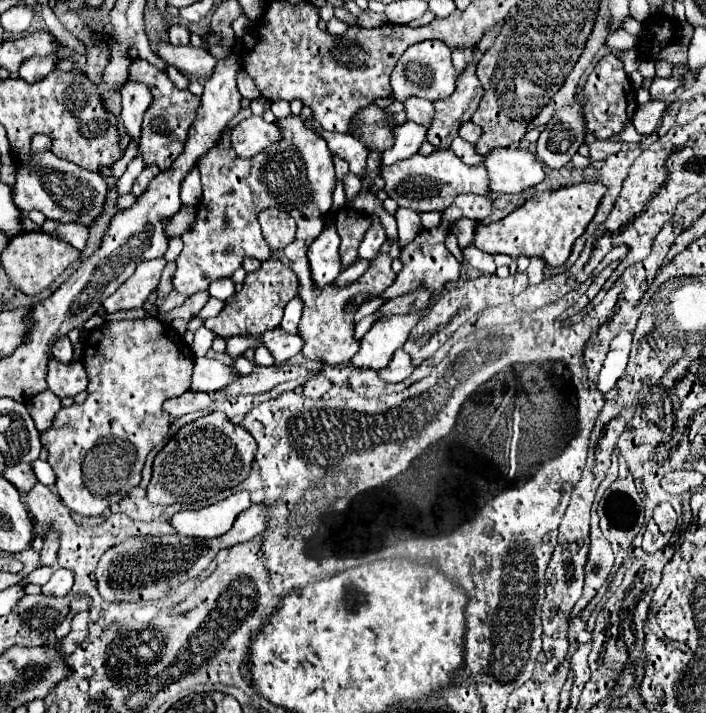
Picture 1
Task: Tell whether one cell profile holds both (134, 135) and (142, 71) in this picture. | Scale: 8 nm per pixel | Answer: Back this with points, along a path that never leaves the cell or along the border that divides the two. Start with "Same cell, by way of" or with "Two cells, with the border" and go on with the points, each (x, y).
Two cells, with the border (134, 82), (145, 84), (150, 89), (153, 98), (152, 104), (150, 104), (143, 117), (139, 143)

